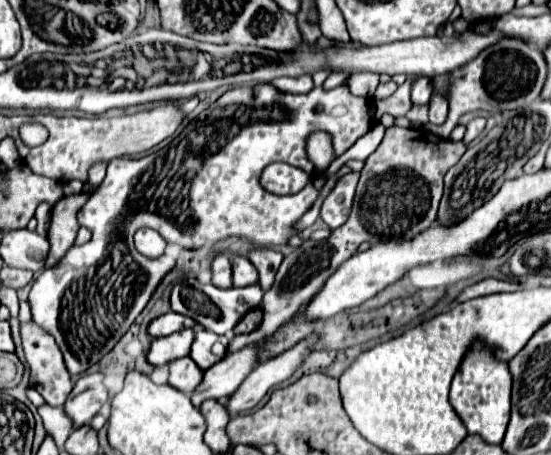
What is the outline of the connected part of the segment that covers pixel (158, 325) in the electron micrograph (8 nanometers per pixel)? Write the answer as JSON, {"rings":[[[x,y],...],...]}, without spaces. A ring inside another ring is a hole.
{"rings":[[[166,312],[158,318],[154,318],[150,324],[148,324],[148,336],[152,338],[158,338],[158,336],[168,336],[176,330],[182,330],[182,328],[194,328],[196,322],[192,322],[192,318],[188,316],[182,316],[182,314],[176,314],[176,312]]]}

